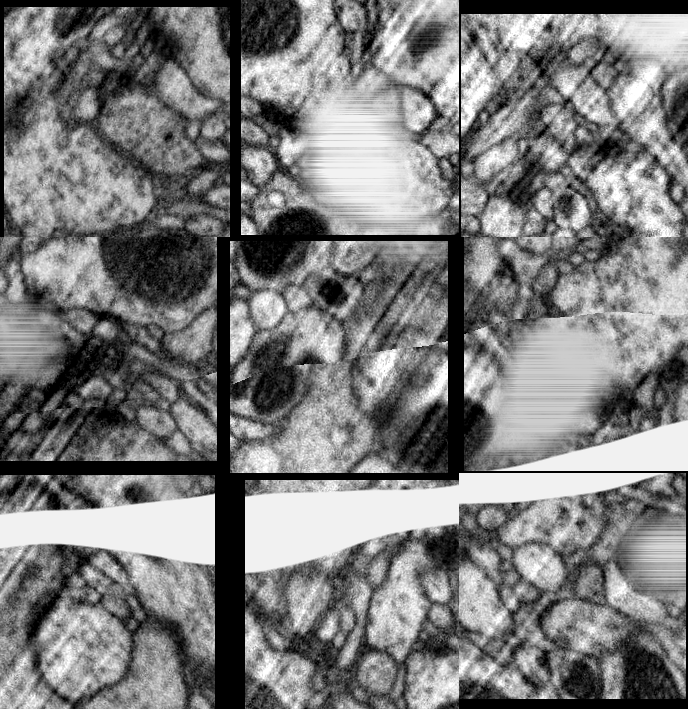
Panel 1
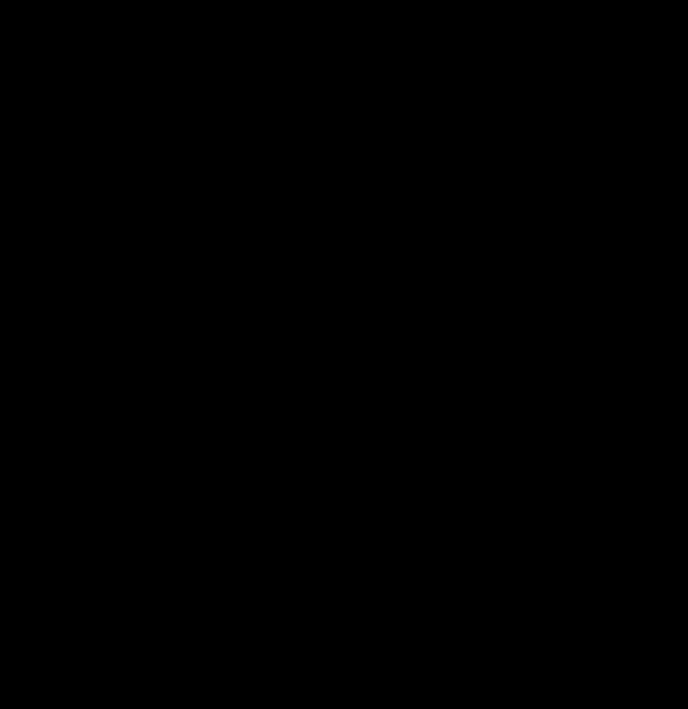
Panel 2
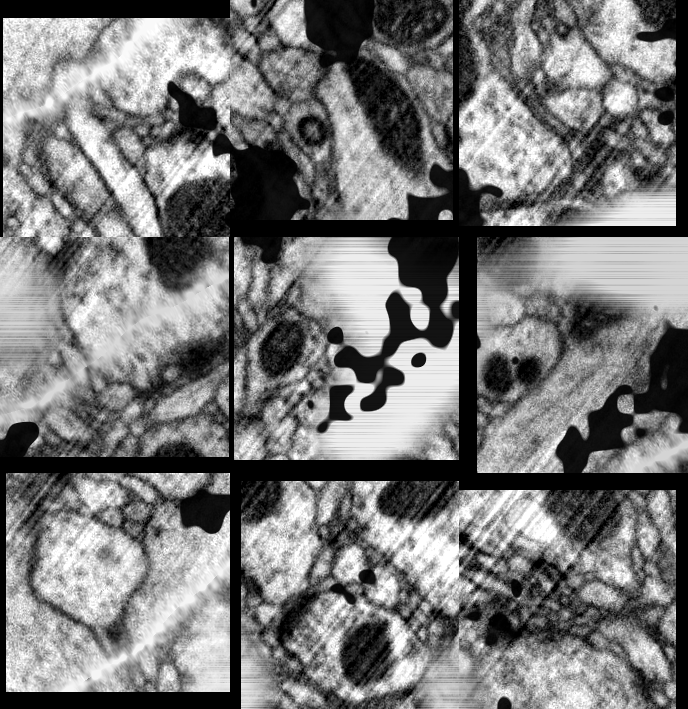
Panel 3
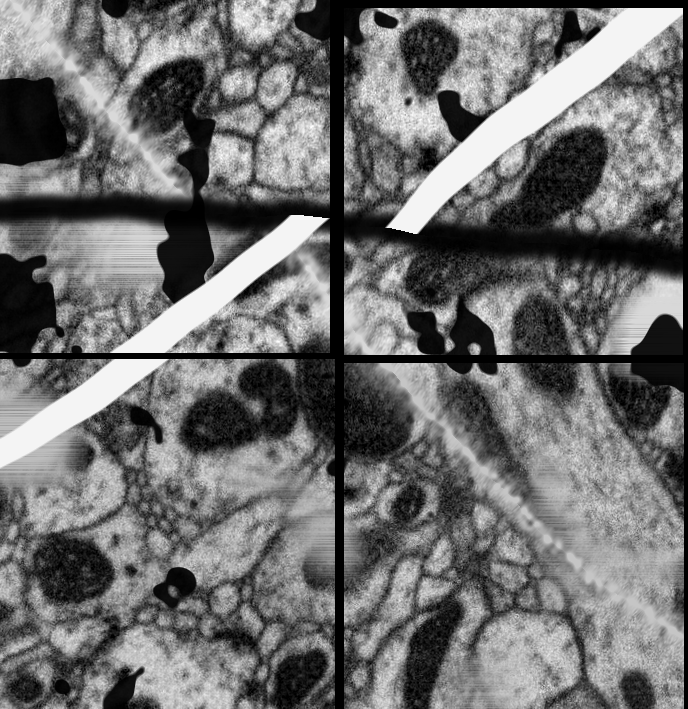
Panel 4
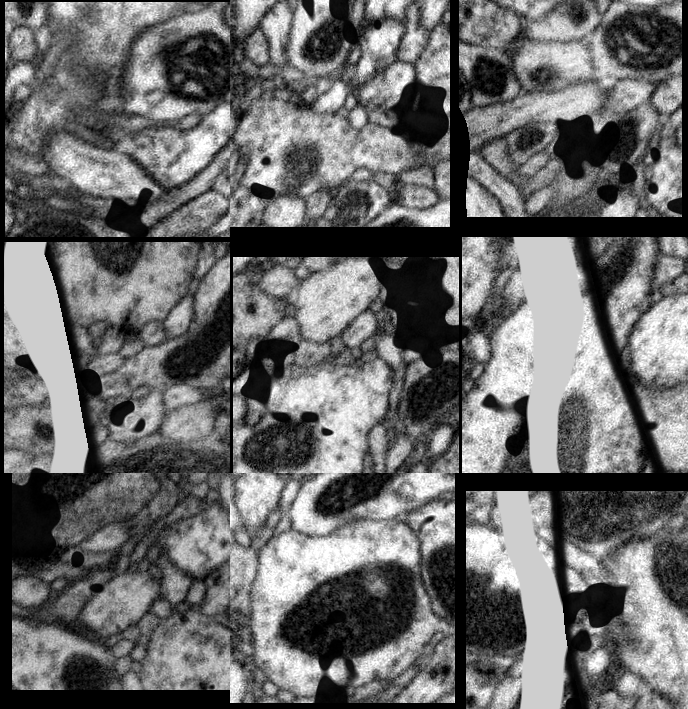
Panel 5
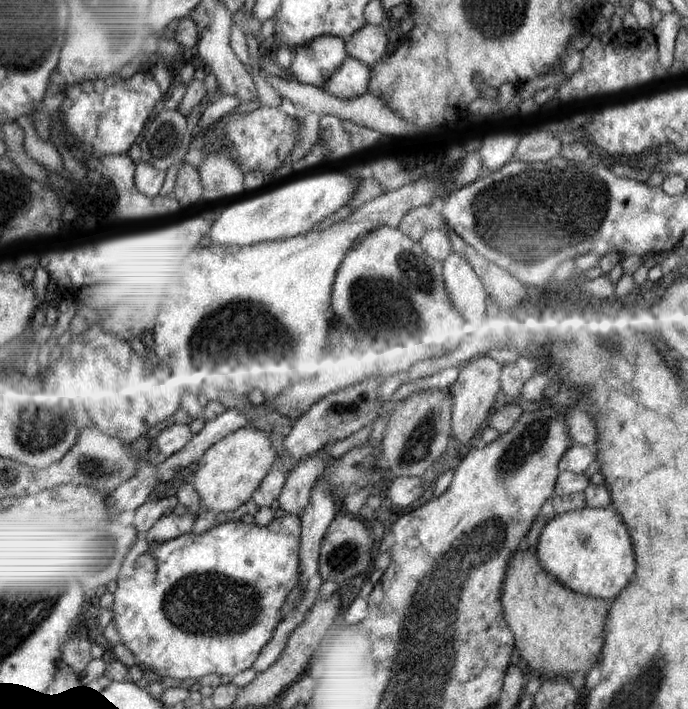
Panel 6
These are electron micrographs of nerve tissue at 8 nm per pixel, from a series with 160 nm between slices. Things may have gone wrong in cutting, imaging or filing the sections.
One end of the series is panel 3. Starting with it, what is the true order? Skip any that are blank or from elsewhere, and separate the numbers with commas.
3, 1, 6, 5, 4

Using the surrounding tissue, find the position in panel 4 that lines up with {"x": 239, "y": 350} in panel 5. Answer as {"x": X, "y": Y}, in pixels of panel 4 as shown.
{"x": 106, "y": 610}

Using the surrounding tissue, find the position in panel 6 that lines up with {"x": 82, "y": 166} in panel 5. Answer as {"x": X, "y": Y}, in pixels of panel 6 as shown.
{"x": 39, "y": 116}

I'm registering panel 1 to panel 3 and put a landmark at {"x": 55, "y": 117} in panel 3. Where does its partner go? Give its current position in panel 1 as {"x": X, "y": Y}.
{"x": 324, "y": 656}

